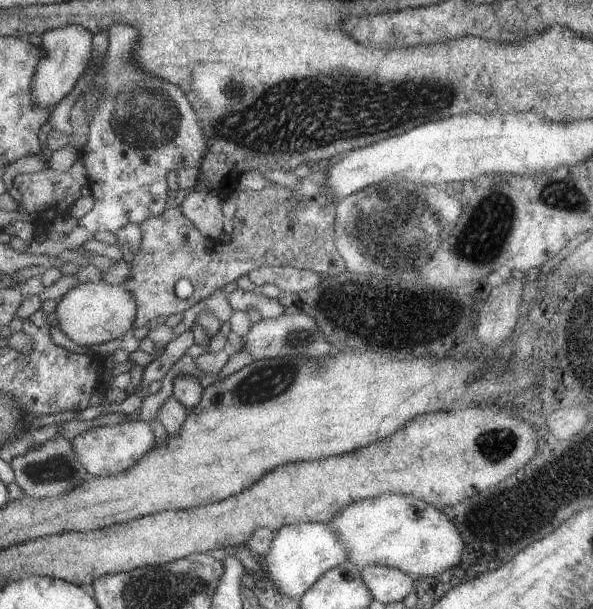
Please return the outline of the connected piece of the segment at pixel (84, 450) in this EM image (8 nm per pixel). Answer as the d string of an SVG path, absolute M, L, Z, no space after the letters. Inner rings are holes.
M136 417L130 422L115 426L90 428L72 439L72 447L78 455L78 461L90 475L96 477L108 477L128 471L132 465L136 465L136 461L140 461L140 457L144 457L152 447L156 447L156 443L156 437L149 423Z

